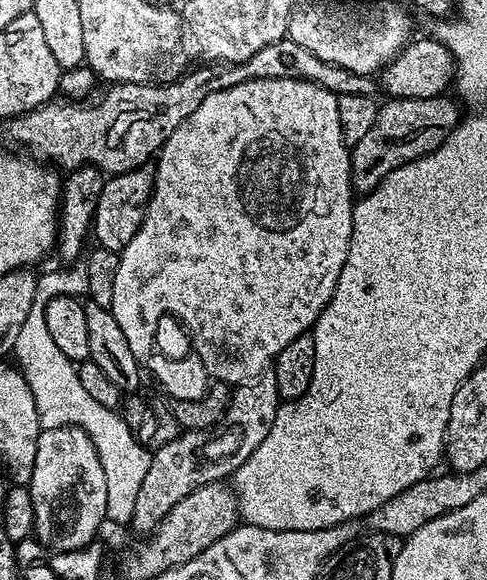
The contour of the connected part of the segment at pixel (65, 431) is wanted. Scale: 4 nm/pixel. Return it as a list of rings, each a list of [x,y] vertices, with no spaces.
[[[64,425],[54,429],[42,429],[39,448],[35,450],[35,471],[31,471],[28,483],[31,504],[35,506],[36,540],[56,553],[66,553],[81,549],[85,545],[94,544],[97,532],[101,529],[101,521],[106,520],[107,511],[107,479],[103,479],[103,463],[99,463],[99,455],[95,451],[95,443],[89,436],[74,425]]]

